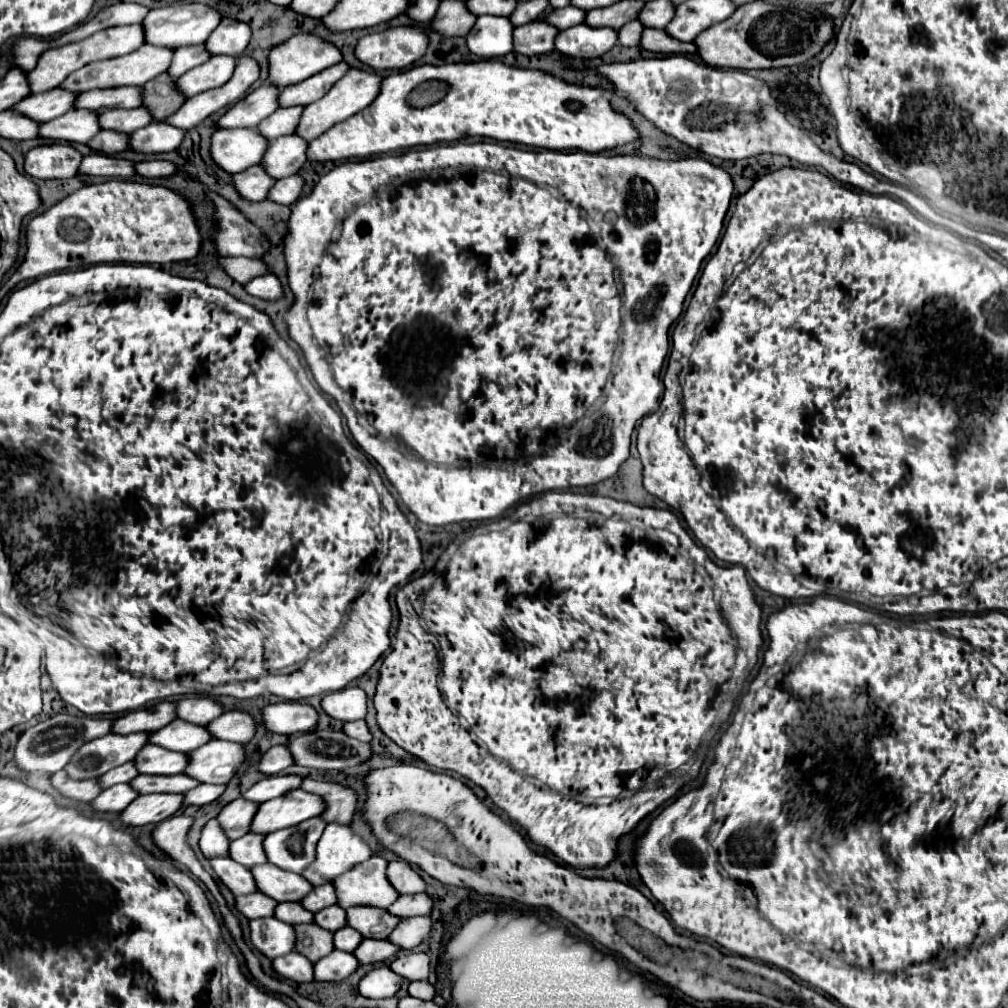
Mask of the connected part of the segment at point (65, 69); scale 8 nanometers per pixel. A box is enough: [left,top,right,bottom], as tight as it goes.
[27,25,145,95]

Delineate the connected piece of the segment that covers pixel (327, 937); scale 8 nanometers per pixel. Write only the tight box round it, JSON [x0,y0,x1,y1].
[295,925,333,963]

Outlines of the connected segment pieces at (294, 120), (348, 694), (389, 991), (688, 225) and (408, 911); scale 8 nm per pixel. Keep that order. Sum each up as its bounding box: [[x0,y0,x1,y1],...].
[[257,107,303,141],[321,687,367,721],[357,965,401,999],[285,143,731,525],[389,893,433,919]]

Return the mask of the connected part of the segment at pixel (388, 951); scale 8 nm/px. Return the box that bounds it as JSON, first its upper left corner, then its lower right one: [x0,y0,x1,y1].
[353,939,399,965]

